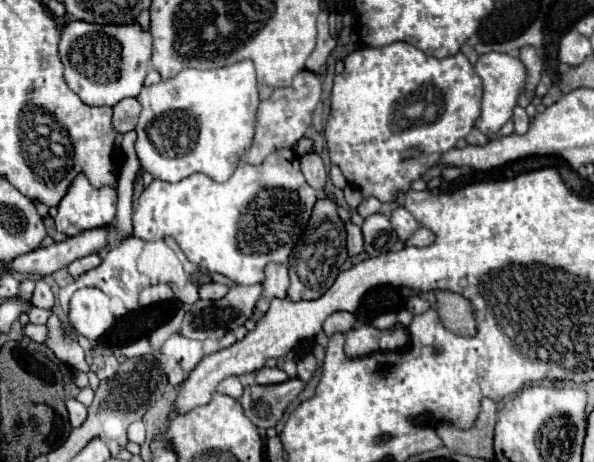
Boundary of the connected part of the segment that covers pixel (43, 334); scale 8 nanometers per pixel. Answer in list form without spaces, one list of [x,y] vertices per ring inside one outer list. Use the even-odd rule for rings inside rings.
[[[27,324],[23,328],[23,334],[29,336],[33,342],[39,342],[39,344],[45,344],[47,342],[47,336],[49,336],[49,330],[47,326],[35,326],[35,324]]]

